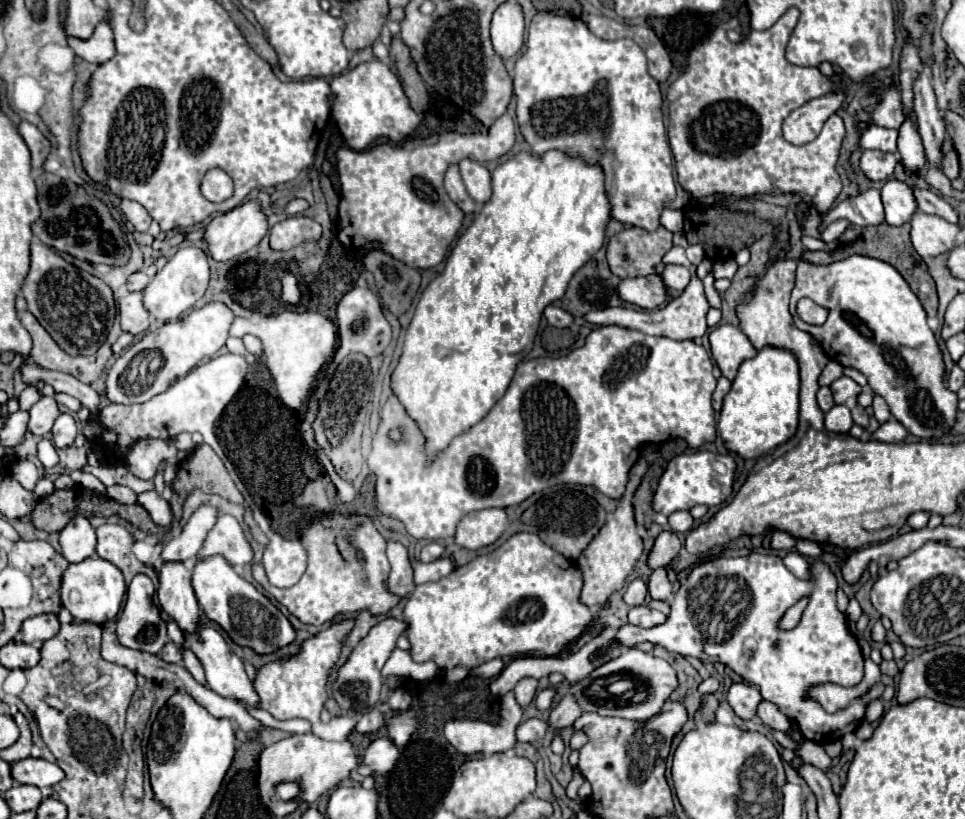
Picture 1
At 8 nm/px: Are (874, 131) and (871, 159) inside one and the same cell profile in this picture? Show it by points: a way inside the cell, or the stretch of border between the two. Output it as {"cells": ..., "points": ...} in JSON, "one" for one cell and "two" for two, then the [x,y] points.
{"cells":"two","points":[[863,151],[869,149],[876,149],[881,150],[882,152],[891,152],[896,154]]}

